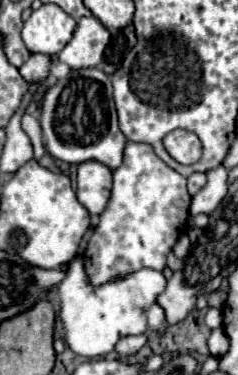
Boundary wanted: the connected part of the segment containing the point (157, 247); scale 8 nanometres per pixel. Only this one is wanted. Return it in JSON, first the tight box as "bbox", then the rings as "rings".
{"bbox":[83,142,189,284],"rings":[[[127,142],[123,164],[113,170],[111,200],[101,214],[101,222],[93,230],[83,256],[87,278],[93,284],[105,284],[141,268],[163,270],[167,252],[187,230],[189,202],[187,178],[169,168],[149,144]]]}

